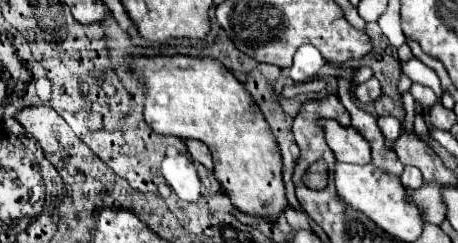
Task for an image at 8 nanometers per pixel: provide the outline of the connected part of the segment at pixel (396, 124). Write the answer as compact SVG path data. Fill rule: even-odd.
M380 116L380 118L378 118L378 126L380 126L380 130L384 132L386 146L388 146L390 150L394 150L392 144L394 144L394 142L398 140L398 136L400 136L400 120L396 120L396 118L392 118L392 116Z

